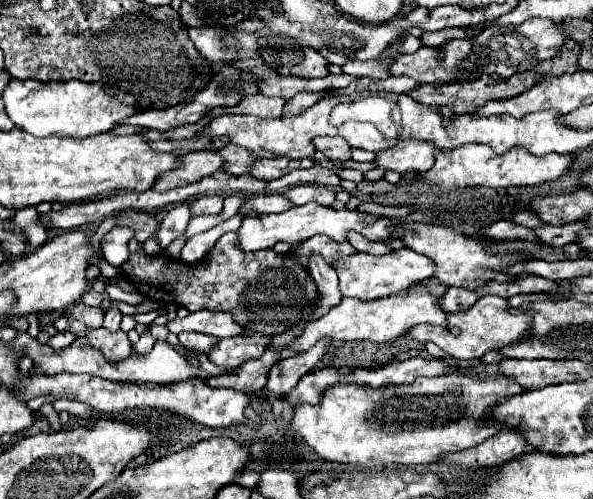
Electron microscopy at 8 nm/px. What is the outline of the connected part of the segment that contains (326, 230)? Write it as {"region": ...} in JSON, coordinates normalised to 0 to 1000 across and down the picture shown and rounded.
{"region":[[[514,407],[504,415],[491,415],[491,419],[467,427],[467,431],[437,431],[437,435],[420,431],[420,435],[413,435],[403,463],[400,463],[400,495],[406,503],[437,503],[437,499],[454,499],[470,483],[501,487],[501,483],[528,475],[535,467],[545,467],[565,483],[585,483],[585,463],[602,463],[626,483],[632,483],[632,479],[639,483],[639,479],[659,479],[656,459],[676,463],[676,455],[659,447],[656,439],[639,439],[629,451],[612,451],[605,439],[605,423],[585,423],[585,419],[565,423],[565,419],[545,415],[538,407]]]}

